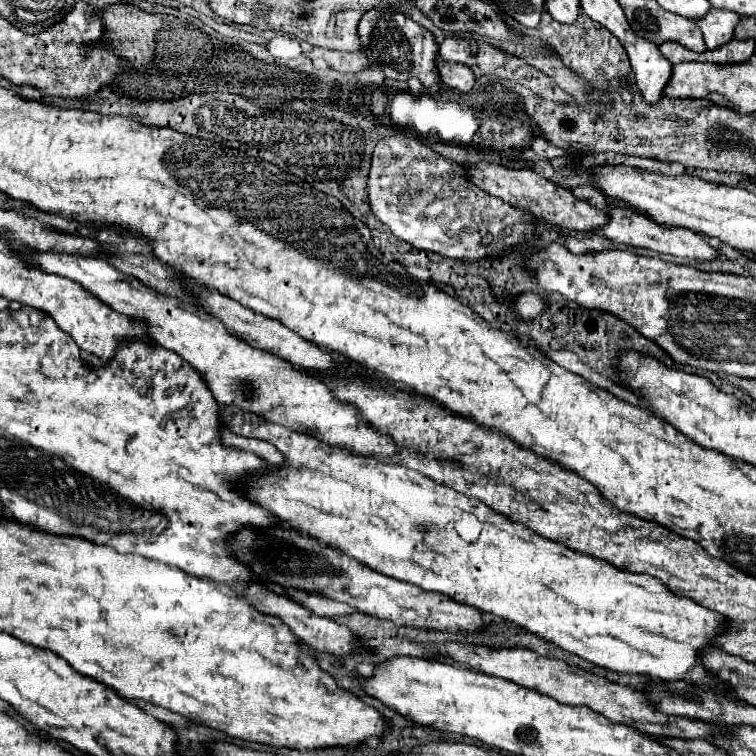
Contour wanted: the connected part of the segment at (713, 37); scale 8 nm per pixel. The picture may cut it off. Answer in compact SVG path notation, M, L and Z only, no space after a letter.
M712 8L704 20L700 20L700 30L704 34L704 42L708 50L716 50L724 44L728 44L734 38L734 28L740 22L740 16L734 12L720 12L718 8Z

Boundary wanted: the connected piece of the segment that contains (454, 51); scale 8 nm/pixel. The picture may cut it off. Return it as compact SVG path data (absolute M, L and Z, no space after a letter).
M448 36L448 38L442 38L438 42L440 46L440 58L444 60L452 60L452 62L460 62L460 64L466 64L468 58L470 58L470 44L466 38L460 38L460 36Z

